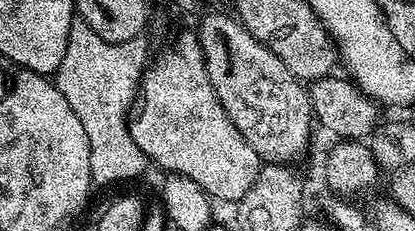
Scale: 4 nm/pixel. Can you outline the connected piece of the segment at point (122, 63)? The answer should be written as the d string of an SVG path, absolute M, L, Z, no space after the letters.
M76 18L68 34L68 50L64 50L64 58L60 61L57 72L53 73L55 86L60 90L60 94L64 94L68 106L72 106L76 118L80 118L84 126L84 134L88 134L90 147L88 162L92 166L90 178L95 185L118 184L121 180L134 180L148 167L144 150L140 150L140 146L136 144L130 133L132 109L140 96L142 73L146 71L148 61L151 59L150 44L146 39L145 35L141 35L124 42L108 42L100 38L100 34L96 34L96 30L88 26L88 22Z

